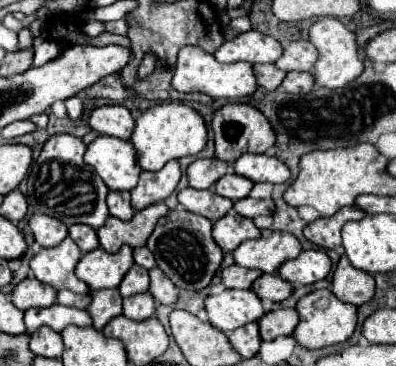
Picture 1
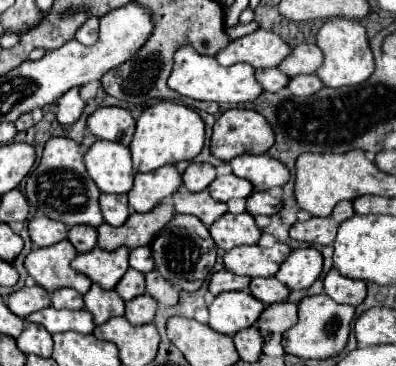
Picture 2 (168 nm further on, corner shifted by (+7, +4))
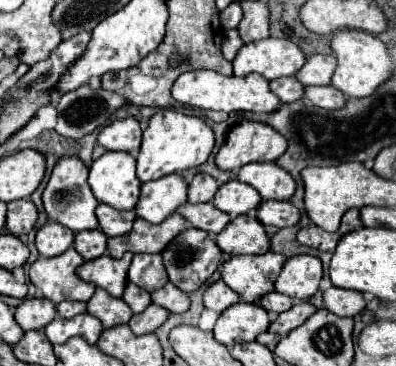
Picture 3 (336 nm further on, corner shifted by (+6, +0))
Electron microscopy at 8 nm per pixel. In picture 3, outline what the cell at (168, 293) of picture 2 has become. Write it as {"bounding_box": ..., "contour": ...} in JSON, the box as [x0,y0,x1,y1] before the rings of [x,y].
{"bounding_box":[151,283,189,313],"contour":[[[165,283],[161,289],[151,293],[155,305],[165,307],[171,313],[183,313],[189,309],[189,295],[177,289],[173,283]]]}

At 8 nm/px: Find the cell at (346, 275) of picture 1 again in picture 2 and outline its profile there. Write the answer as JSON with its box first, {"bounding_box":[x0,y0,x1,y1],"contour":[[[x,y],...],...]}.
{"bounding_box":[324,269,366,307],"contour":[[[332,269],[326,277],[324,277],[324,293],[340,303],[340,305],[352,305],[358,307],[364,297],[366,297],[366,283],[362,281],[348,281],[346,277],[340,277],[336,273],[336,269]]]}

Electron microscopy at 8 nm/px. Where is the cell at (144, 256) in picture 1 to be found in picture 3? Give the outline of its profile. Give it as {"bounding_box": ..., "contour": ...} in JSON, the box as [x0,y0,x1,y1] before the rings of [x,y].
{"bounding_box":[129,253,167,293],"contour":[[[159,253],[135,255],[129,267],[129,281],[139,285],[141,289],[147,289],[149,293],[153,289],[161,289],[167,283],[167,273],[161,263],[161,255]]]}

